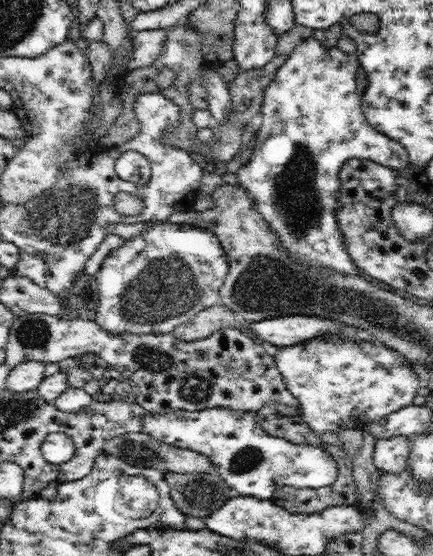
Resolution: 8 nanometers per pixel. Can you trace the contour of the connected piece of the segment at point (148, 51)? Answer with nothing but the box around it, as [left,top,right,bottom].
[132,28,167,68]

